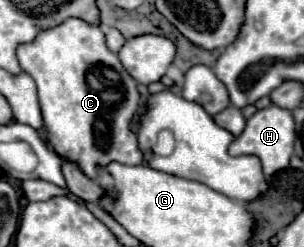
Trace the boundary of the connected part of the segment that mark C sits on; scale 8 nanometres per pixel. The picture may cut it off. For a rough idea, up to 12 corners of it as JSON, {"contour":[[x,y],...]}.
{"contour":[[97,26],[21,44],[53,152],[117,192],[141,94]]}

